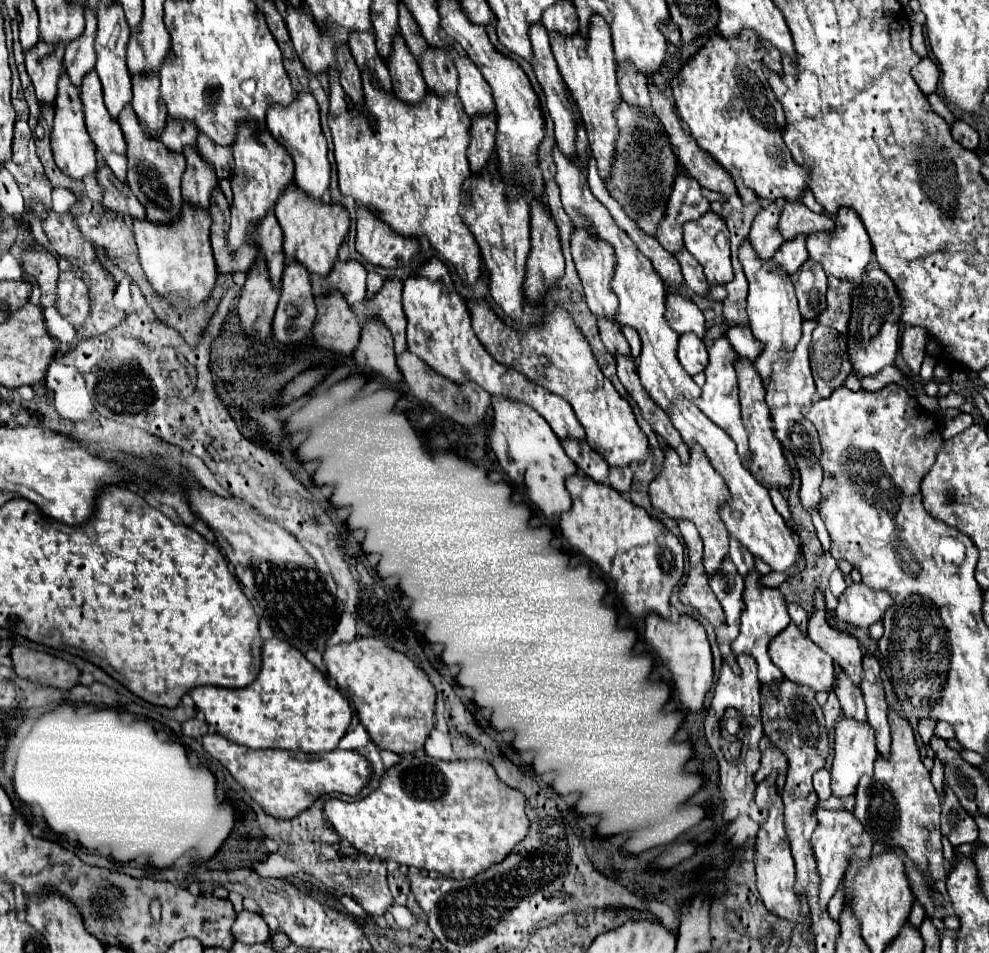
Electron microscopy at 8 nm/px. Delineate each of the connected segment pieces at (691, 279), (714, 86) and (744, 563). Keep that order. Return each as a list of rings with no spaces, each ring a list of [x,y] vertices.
[[[687,250],[679,252],[675,258],[677,258],[679,264],[681,264],[685,284],[687,284],[697,296],[703,296],[703,298],[705,298],[705,296],[709,294],[709,282],[705,280],[705,274],[703,274],[701,264],[699,264]]]
[[[743,30],[739,36],[735,34],[733,38],[715,34],[697,50],[697,54],[693,54],[681,66],[679,70],[679,76],[683,76],[681,82],[677,86],[675,82],[671,82],[673,98],[677,114],[683,118],[683,122],[687,122],[697,144],[703,150],[707,150],[713,158],[717,158],[717,162],[723,168],[727,168],[729,174],[739,174],[743,178],[743,184],[751,188],[759,198],[771,202],[777,200],[779,196],[785,200],[797,200],[807,188],[809,174],[805,172],[805,168],[799,168],[799,164],[795,164],[789,148],[783,142],[781,128],[785,116],[779,100],[773,96],[773,90],[769,88],[767,70],[781,72],[781,52],[769,40],[763,40],[751,30]]]
[[[729,536],[729,556],[733,560],[733,564],[737,566],[737,570],[741,572],[741,576],[747,576],[749,570],[753,570],[753,556],[749,550],[745,550],[741,546],[739,540],[735,540],[733,536]]]

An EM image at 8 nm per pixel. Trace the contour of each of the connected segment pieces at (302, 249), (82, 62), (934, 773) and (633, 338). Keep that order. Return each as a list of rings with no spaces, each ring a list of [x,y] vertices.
[[[289,184],[275,202],[275,216],[285,234],[285,254],[301,262],[309,272],[327,274],[337,260],[337,250],[349,232],[349,212],[341,204],[327,204],[307,196],[297,184]]]
[[[85,8],[85,30],[77,40],[71,40],[65,50],[65,72],[69,74],[75,86],[81,86],[85,72],[95,68],[97,60],[93,48],[95,32],[97,32],[97,18],[91,8]]]
[[[935,760],[935,766],[931,770],[931,782],[933,782],[937,794],[943,798],[943,764],[939,760]]]
[[[623,326],[621,328],[623,330],[623,334],[625,334],[625,338],[627,338],[627,342],[629,342],[629,348],[631,348],[631,356],[633,358],[637,358],[639,356],[639,334],[637,334],[637,330],[635,328],[631,328],[631,326]]]

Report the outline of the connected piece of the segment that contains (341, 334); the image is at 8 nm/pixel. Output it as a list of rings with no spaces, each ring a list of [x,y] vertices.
[[[329,292],[315,298],[317,318],[313,324],[313,336],[319,346],[335,350],[339,354],[351,354],[359,340],[359,322],[341,292]]]

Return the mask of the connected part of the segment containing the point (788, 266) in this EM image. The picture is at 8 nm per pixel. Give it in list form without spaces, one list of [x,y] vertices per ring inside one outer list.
[[[797,236],[793,240],[787,240],[781,244],[781,248],[775,252],[773,260],[785,268],[785,272],[793,274],[797,272],[797,268],[801,268],[801,264],[807,260],[807,248],[805,248],[805,236]]]

